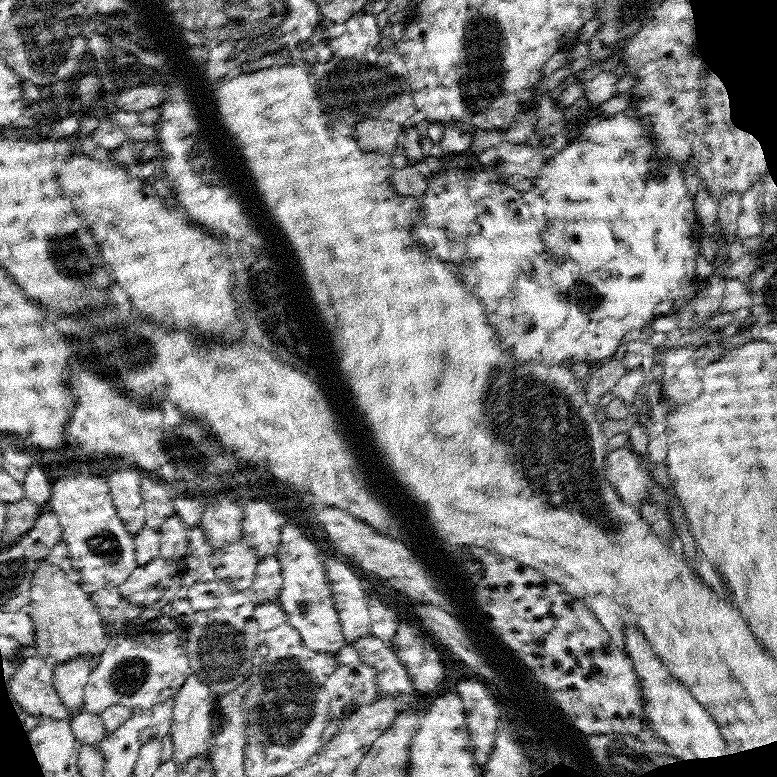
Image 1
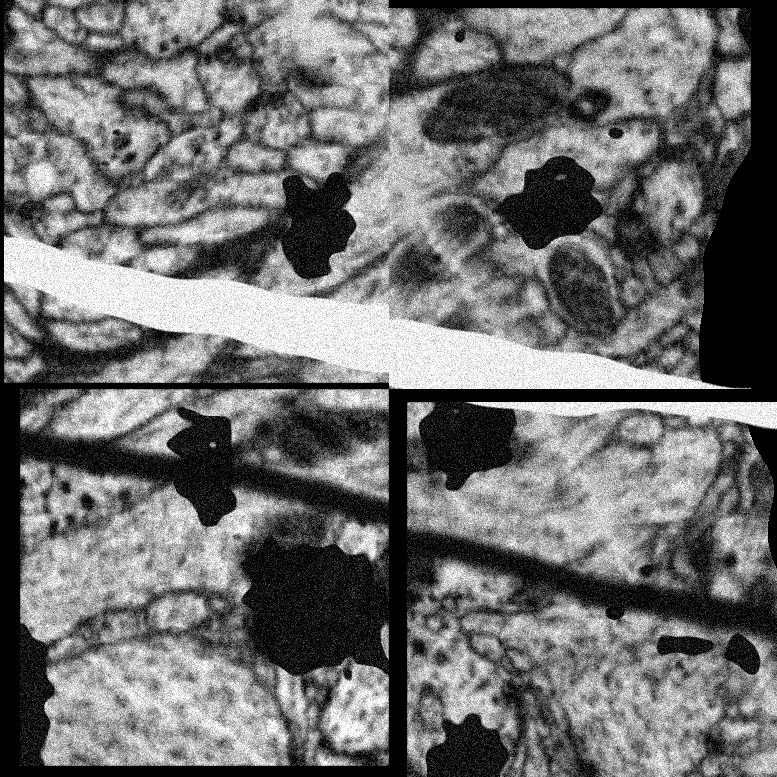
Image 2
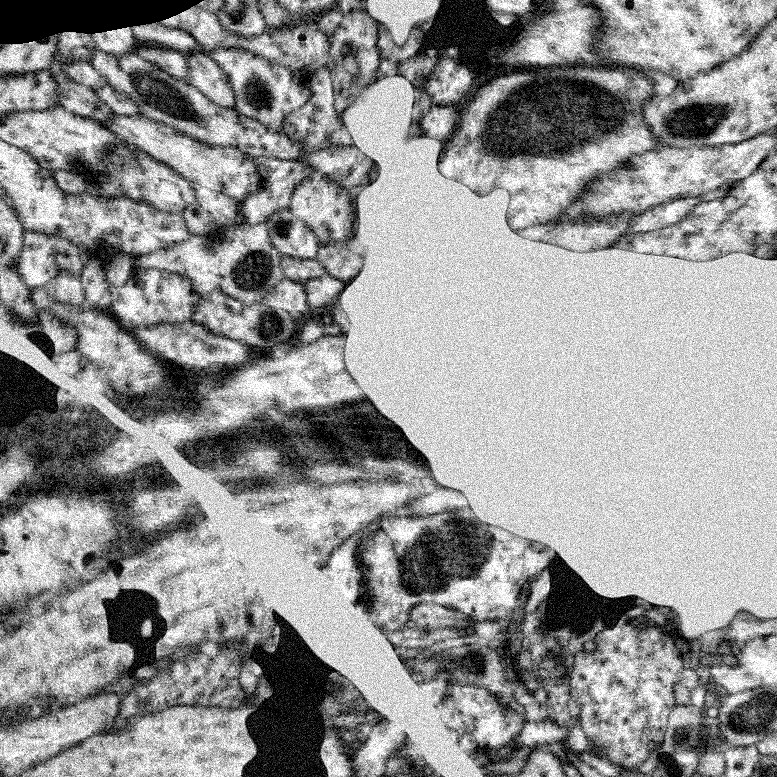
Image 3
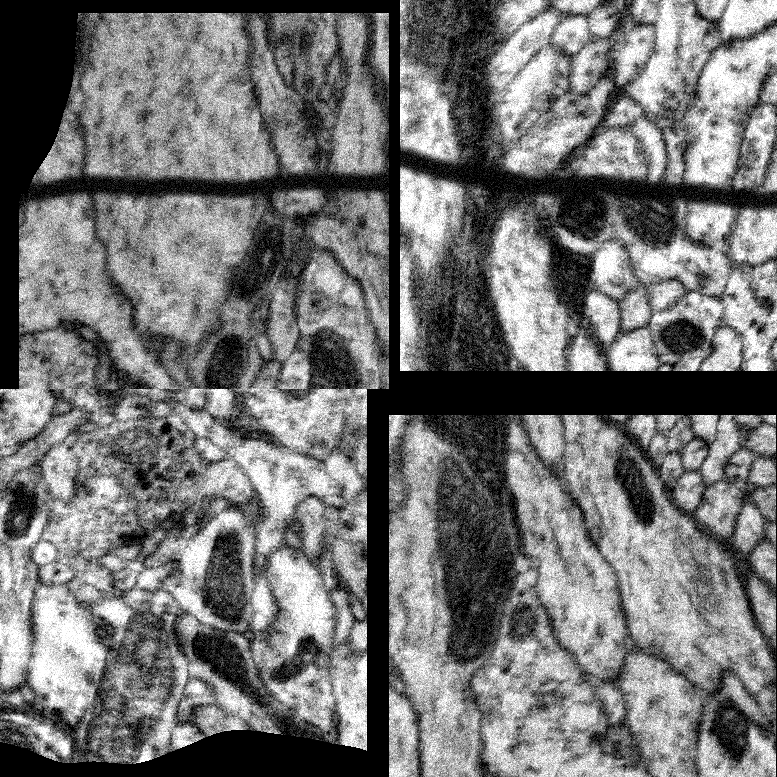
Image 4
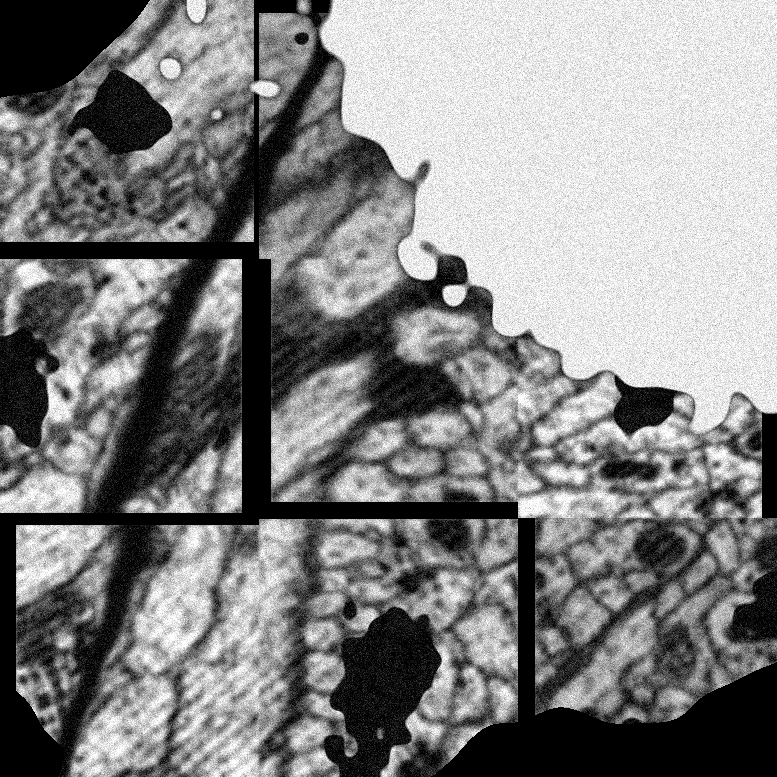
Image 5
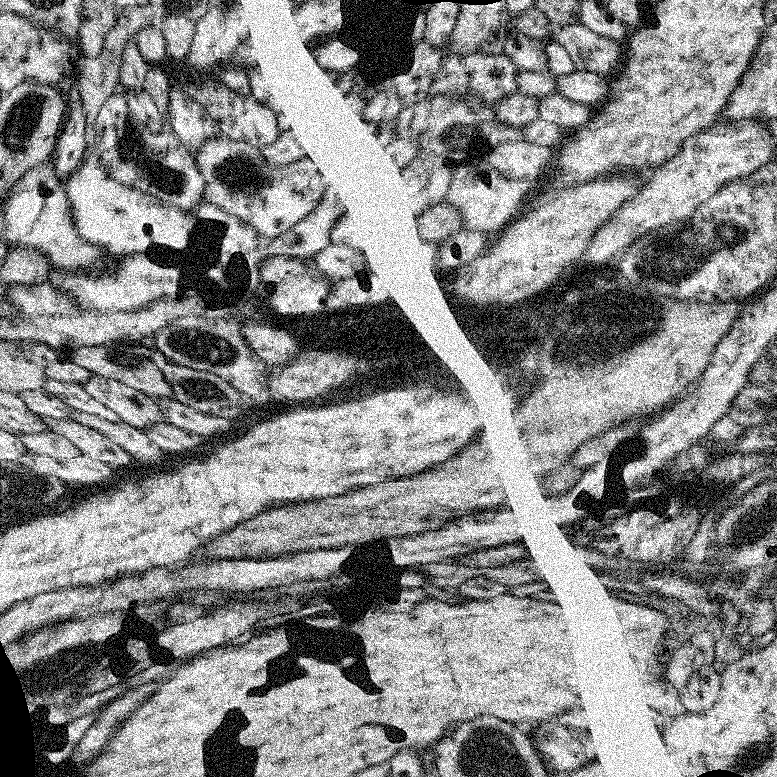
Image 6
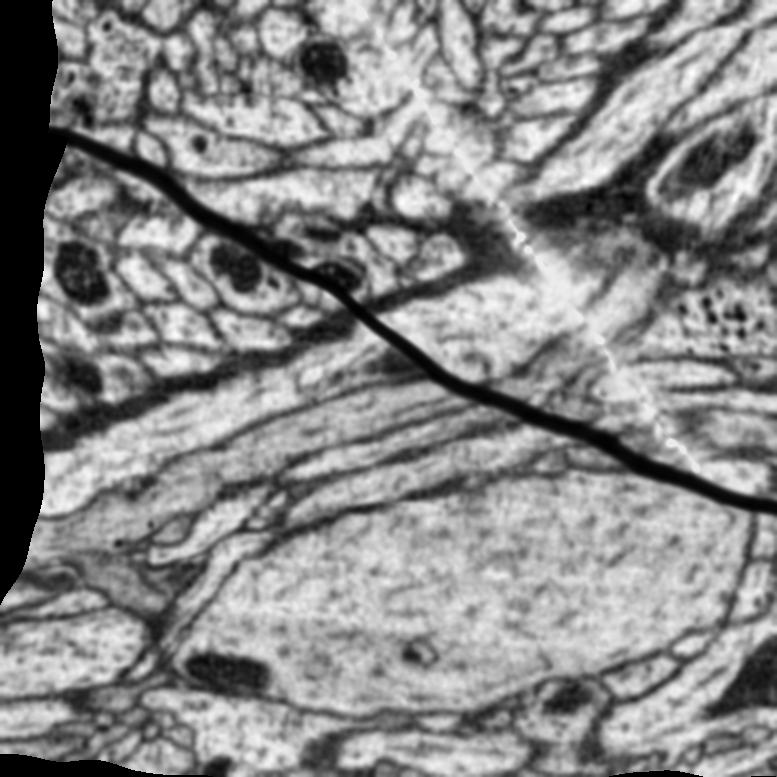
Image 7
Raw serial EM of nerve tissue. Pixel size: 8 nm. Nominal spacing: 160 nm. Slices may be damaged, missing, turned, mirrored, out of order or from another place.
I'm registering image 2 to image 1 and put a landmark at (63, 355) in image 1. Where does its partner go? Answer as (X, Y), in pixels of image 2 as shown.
(485, 73)

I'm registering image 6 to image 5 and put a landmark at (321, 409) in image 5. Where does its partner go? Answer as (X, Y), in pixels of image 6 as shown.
(456, 298)

